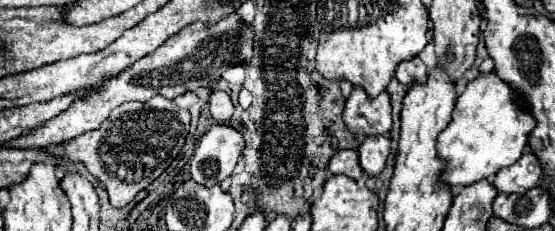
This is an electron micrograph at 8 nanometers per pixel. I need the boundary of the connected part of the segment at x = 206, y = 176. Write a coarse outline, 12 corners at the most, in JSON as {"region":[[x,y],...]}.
{"region":[[212,125],[190,161],[192,179],[212,187],[232,175],[244,135]]}

